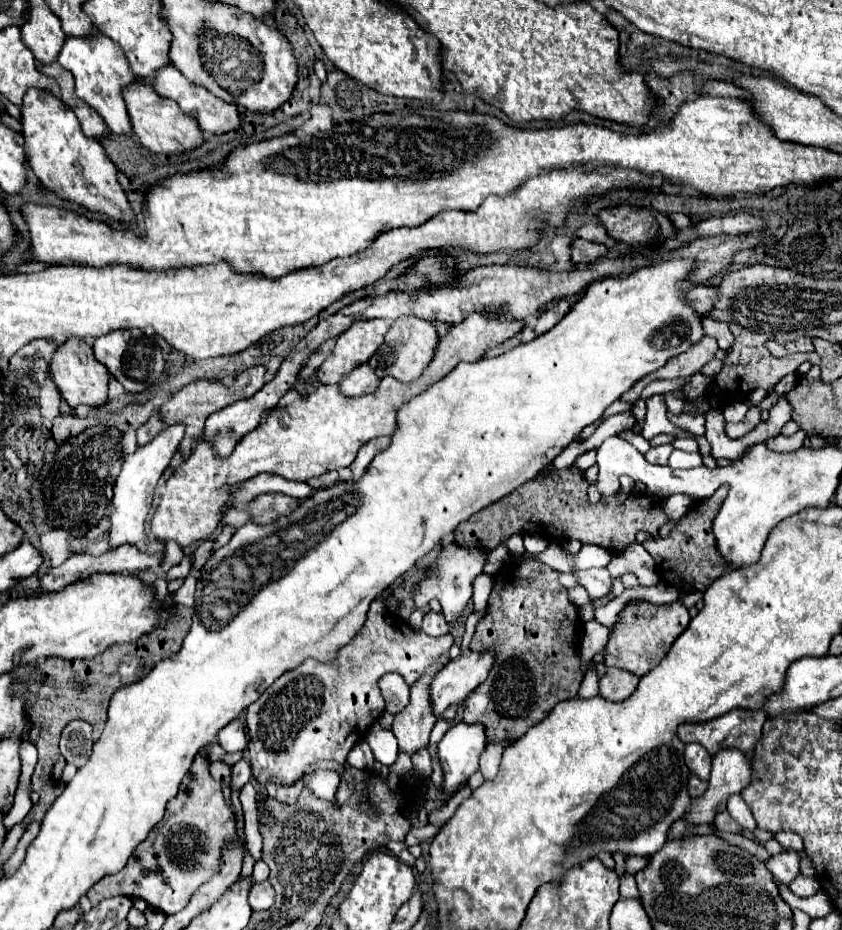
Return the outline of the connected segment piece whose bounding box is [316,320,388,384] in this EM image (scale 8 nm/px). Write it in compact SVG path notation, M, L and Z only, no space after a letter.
M358 320L352 322L346 332L338 336L330 356L316 372L320 384L338 384L342 376L348 376L352 368L366 364L378 350L388 332L388 324L382 320Z

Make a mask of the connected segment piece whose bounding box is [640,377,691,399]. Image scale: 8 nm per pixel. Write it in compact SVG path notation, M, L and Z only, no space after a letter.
M691 377L689 378L677 378L672 380L656 380L651 382L642 392L640 396L641 399L647 399L650 396L656 394L665 394L668 392L674 392L681 390L684 385L689 383Z

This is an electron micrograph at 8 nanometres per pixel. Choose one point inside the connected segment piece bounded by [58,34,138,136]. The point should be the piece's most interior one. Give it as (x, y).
(101, 71)

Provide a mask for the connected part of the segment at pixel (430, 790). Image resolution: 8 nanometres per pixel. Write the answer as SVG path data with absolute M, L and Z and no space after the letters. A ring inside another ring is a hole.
M454 724L438 742L438 756L444 770L444 786L440 790L428 780L424 786L426 798L452 792L458 784L466 782L478 770L478 758L486 748L486 730L482 724Z

